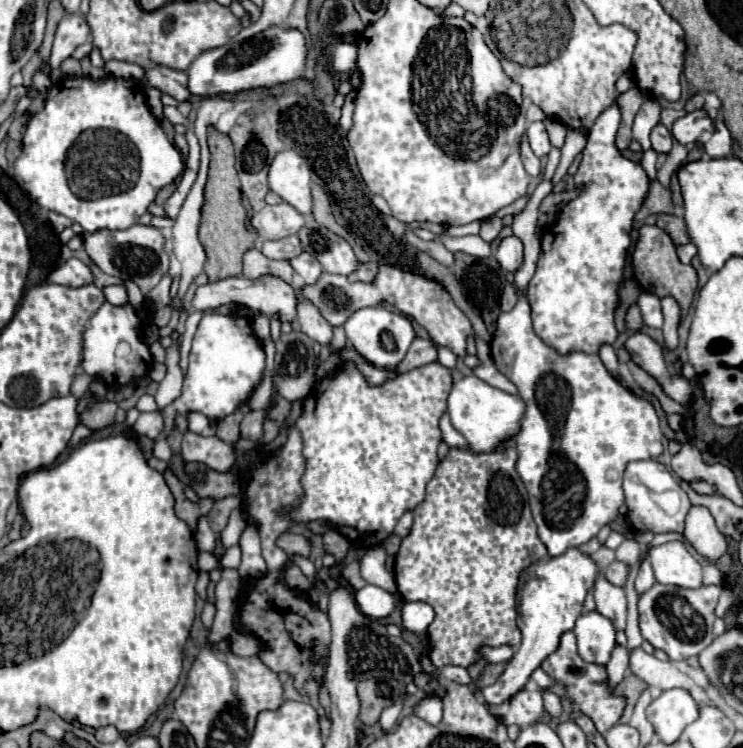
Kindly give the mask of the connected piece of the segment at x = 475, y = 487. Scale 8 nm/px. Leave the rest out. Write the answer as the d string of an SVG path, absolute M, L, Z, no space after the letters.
M514 441L482 455L470 449L450 449L426 487L426 499L414 509L414 525L410 535L402 539L400 555L396 553L394 577L402 601L424 601L436 611L436 619L428 627L430 639L434 641L430 659L436 667L468 667L480 659L476 649L482 645L520 645L520 631L516 627L518 577L528 565L546 557L548 551L536 533L528 491L514 471L516 459Z

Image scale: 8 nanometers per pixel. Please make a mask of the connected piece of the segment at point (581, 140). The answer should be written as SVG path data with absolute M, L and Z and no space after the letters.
M570 129L568 135L566 135L566 143L562 147L562 159L560 159L560 165L558 165L558 169L556 169L554 177L552 177L552 183L558 183L566 175L566 171L572 165L574 157L584 147L586 147L586 129Z

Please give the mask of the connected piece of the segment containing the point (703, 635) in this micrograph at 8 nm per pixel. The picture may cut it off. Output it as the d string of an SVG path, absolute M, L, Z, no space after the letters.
M656 583L638 599L642 637L656 649L662 649L672 661L684 661L704 651L712 641L712 623L716 619L714 607L718 603L720 587L706 585L698 589L682 589L674 585Z

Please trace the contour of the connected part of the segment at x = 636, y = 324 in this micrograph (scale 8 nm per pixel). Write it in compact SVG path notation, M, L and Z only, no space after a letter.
M630 305L630 309L626 311L626 327L630 331L640 331L642 329L642 315L640 315L640 309L638 305Z

